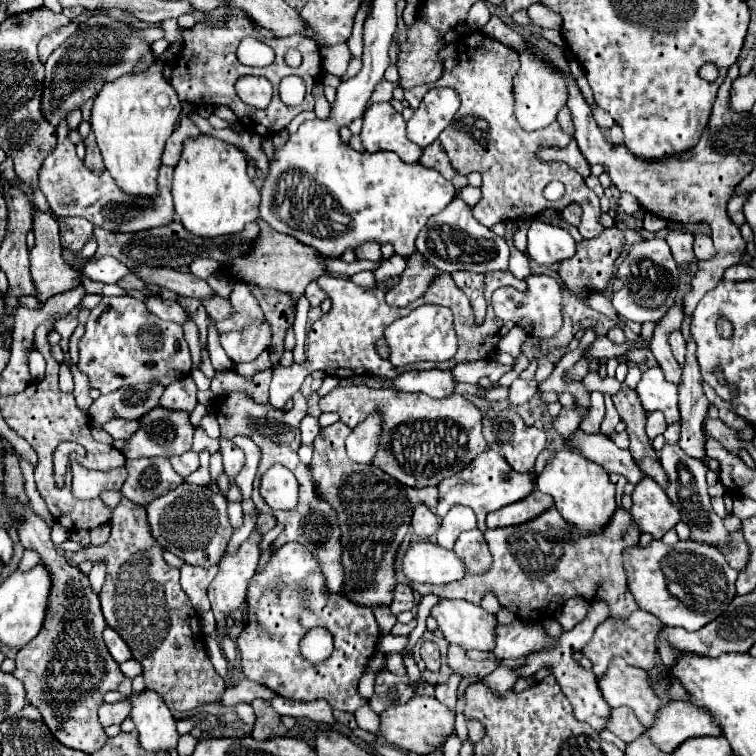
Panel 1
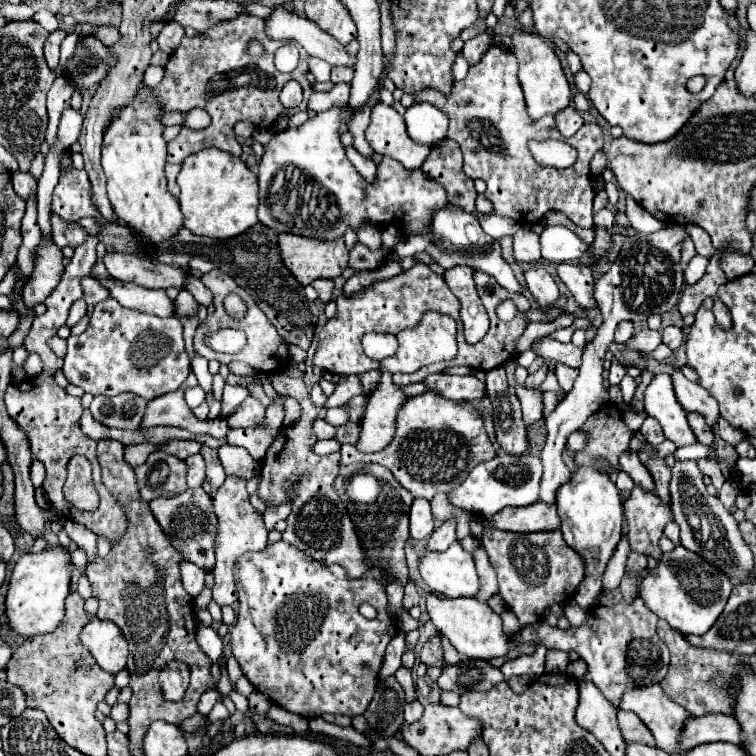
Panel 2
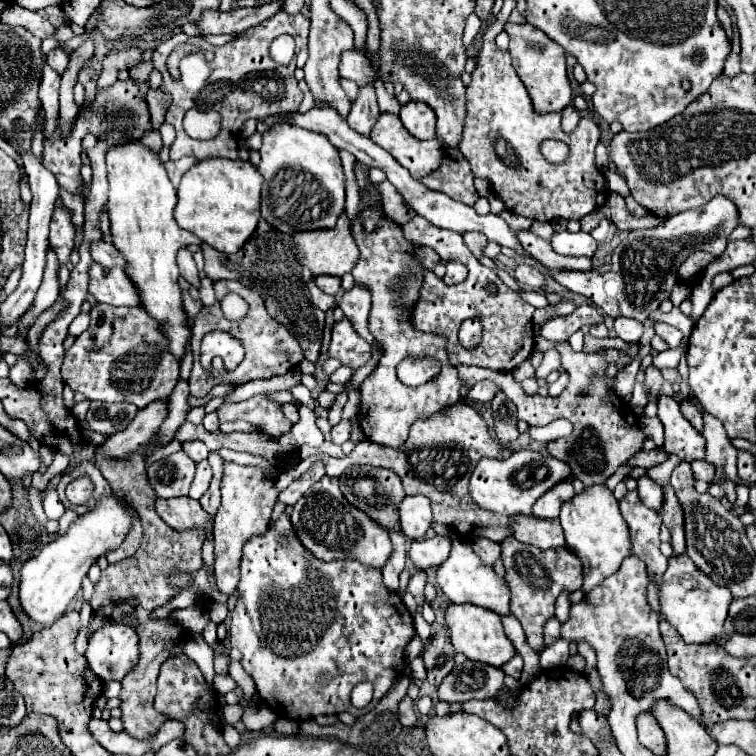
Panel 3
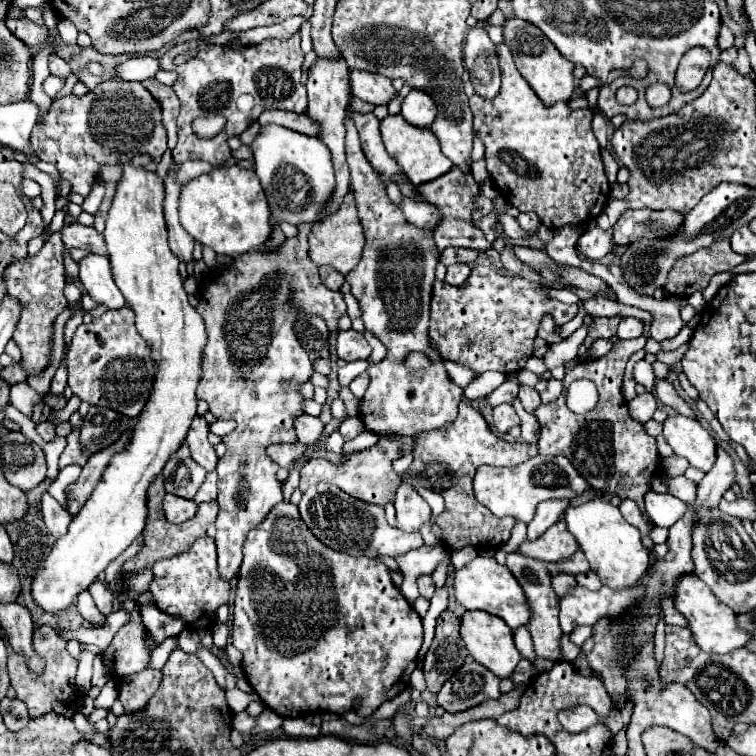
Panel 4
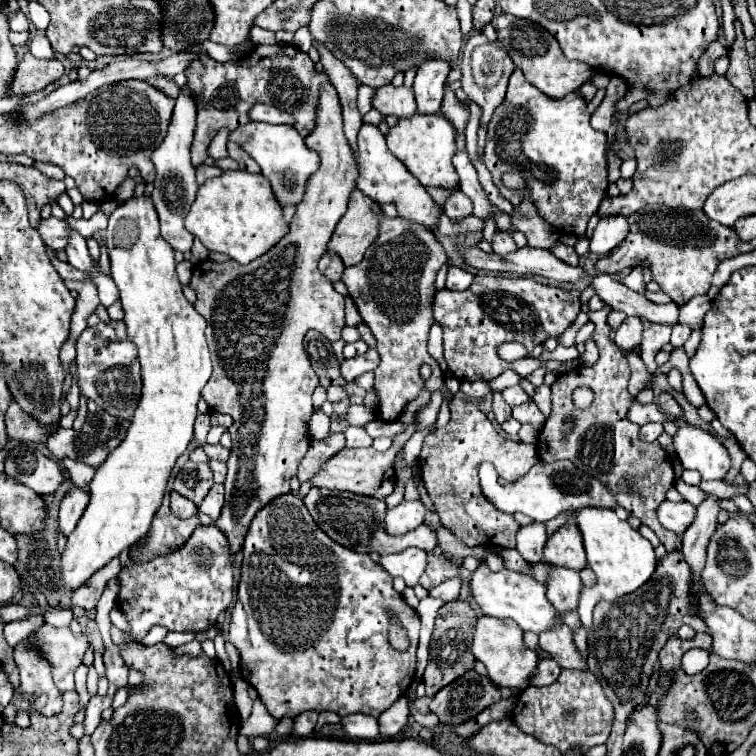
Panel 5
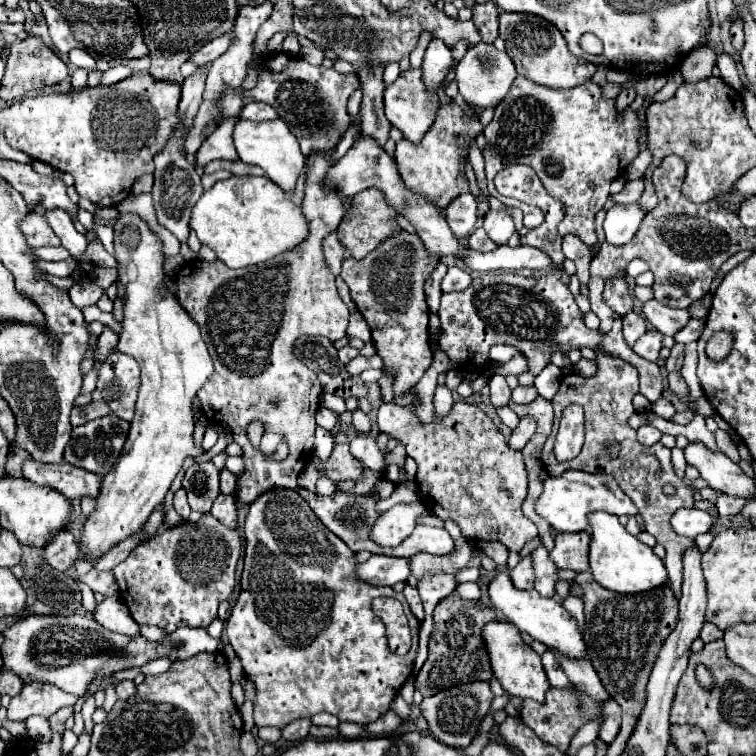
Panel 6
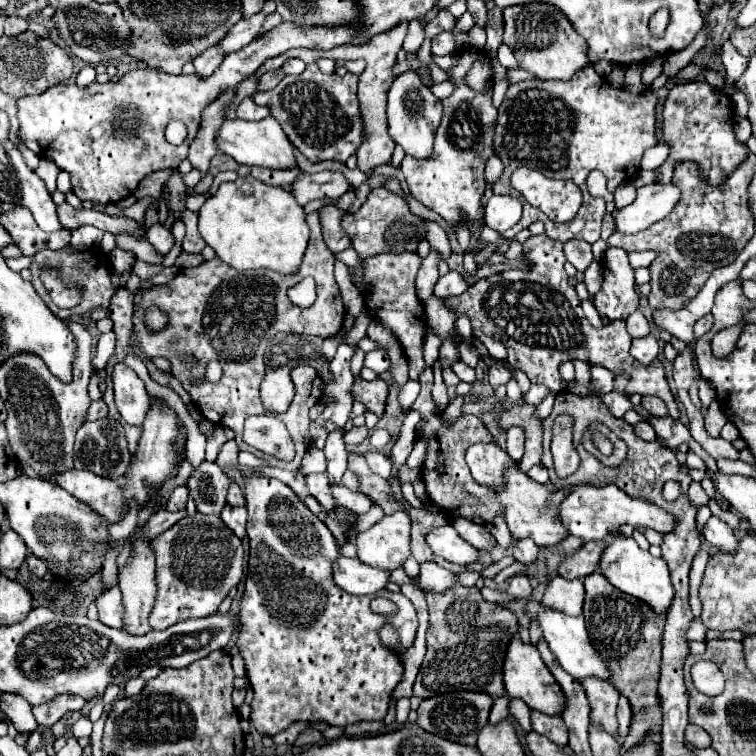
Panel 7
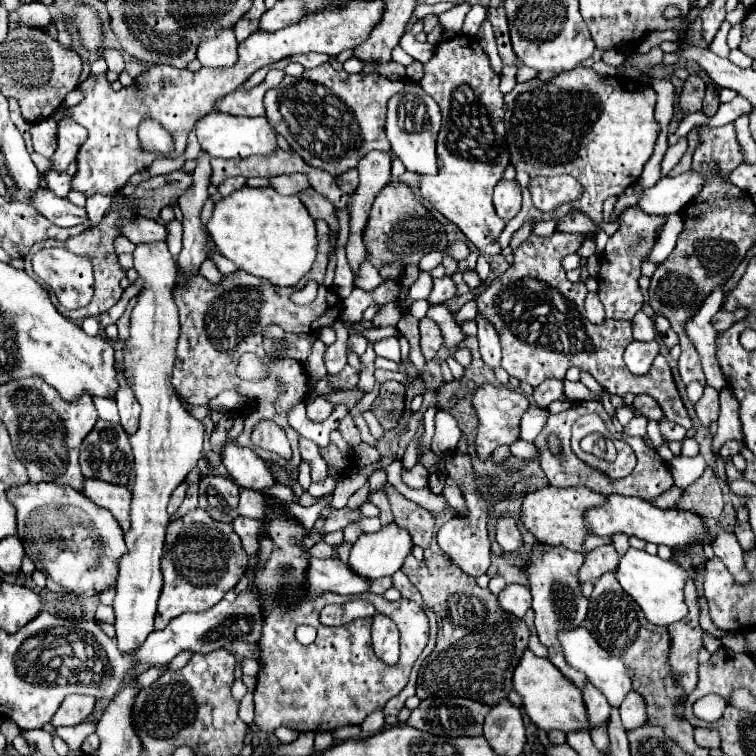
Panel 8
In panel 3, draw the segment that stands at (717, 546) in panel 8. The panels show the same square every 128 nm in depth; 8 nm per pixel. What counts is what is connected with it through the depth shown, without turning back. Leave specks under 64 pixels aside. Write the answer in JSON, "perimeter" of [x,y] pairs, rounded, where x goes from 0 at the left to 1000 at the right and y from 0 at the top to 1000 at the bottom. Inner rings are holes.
{"perimeter":[[[852,627],[852,630],[844,632],[844,653],[849,656],[849,664],[852,664],[857,672],[873,675],[878,653],[876,653],[876,646],[873,646],[868,638],[862,638],[860,630]]]}

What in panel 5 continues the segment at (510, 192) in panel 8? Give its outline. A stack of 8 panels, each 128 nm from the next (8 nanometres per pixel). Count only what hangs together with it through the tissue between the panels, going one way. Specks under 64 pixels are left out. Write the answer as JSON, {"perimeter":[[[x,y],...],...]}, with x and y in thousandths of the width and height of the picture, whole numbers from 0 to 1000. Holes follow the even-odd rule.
{"perimeter":[[[656,304],[656,310],[653,310],[653,320],[651,320],[651,328],[653,328],[656,336],[669,339],[672,333],[680,333],[680,331],[683,331],[683,320],[677,317],[677,312],[675,312],[672,307]]]}

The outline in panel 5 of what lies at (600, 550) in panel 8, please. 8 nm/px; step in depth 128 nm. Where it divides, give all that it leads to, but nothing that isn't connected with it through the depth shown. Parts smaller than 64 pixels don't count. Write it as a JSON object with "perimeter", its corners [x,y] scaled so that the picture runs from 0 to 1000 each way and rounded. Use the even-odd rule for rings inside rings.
{"perimeter":[[[751,688],[743,698],[738,698],[720,722],[720,741],[725,746],[770,754],[775,749],[775,733],[770,722],[767,701],[759,688]]]}

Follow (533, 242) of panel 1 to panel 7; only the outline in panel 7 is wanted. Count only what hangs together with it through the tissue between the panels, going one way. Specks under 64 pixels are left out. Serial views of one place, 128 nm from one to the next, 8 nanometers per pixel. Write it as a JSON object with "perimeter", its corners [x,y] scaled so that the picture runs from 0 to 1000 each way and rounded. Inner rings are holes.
{"perimeter":[[[892,243],[849,246],[836,270],[825,275],[815,275],[810,280],[815,307],[841,310],[862,299],[865,294],[884,286],[884,280],[889,280],[897,262],[899,262],[899,251]]]}

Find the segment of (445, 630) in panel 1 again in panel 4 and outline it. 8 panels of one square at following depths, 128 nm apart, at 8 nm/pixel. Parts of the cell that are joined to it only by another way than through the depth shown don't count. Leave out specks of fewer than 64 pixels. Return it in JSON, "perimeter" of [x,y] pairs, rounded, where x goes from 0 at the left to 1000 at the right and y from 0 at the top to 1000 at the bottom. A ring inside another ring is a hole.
{"perimeter":[[[616,807],[614,815],[608,817],[608,844],[614,847],[619,865],[638,881],[643,881],[648,889],[653,889],[659,897],[672,897],[680,886],[680,881],[690,873],[688,862],[680,854],[677,847],[677,831],[667,825],[659,815],[651,815],[646,810],[624,810]]]}

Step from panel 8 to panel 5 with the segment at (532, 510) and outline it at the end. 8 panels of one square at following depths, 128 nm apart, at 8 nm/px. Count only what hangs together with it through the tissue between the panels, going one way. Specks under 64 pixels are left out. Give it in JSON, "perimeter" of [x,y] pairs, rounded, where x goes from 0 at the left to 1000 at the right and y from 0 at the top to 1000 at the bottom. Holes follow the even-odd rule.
{"perimeter":[[[603,526],[603,537],[595,537],[598,553],[587,566],[566,574],[558,587],[558,598],[553,606],[558,622],[558,638],[574,664],[585,696],[593,698],[608,717],[616,722],[669,722],[680,725],[685,693],[675,680],[659,677],[635,651],[632,640],[632,619],[638,611],[651,611],[656,624],[669,635],[685,635],[693,630],[701,616],[706,616],[714,606],[709,598],[709,587],[680,585],[664,579],[651,558],[632,542],[632,537],[622,529]]]}

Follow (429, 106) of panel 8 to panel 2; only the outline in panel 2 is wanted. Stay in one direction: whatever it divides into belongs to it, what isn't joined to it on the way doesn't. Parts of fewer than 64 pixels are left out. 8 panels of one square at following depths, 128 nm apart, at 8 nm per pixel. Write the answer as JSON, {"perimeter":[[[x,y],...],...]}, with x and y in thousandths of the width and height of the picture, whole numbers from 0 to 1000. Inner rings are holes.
{"perimeter":[[[362,8],[349,24],[352,45],[360,53],[389,53],[410,74],[431,79],[437,87],[468,87],[458,63],[434,48],[418,29],[378,13],[376,8]]]}

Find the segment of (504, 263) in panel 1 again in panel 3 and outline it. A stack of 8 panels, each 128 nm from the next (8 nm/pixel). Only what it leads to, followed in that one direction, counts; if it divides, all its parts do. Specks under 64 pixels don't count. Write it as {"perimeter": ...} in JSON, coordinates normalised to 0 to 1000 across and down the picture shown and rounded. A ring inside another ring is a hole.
{"perimeter":[[[614,307],[611,315],[614,315],[614,323],[619,325],[619,331],[622,331],[630,341],[638,341],[638,339],[640,339],[638,331],[640,331],[643,323],[646,323],[646,317],[643,317],[640,310],[635,310],[635,307]],[[685,384],[685,389],[688,389],[688,394],[693,394],[698,402],[704,402],[704,405],[709,405],[709,407],[720,407],[722,402],[725,402],[725,397],[722,397],[722,392],[717,389],[717,386],[701,386],[701,384]]]}

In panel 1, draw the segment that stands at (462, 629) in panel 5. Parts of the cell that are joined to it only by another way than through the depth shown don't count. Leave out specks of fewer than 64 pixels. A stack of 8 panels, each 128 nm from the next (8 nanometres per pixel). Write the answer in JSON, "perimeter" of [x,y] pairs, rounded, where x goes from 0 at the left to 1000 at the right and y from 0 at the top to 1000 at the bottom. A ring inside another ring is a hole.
{"perimeter":[[[561,847],[558,854],[556,854],[556,868],[558,868],[558,873],[561,873],[561,878],[563,878],[563,884],[569,889],[579,889],[582,886],[582,876],[585,876],[582,873],[582,860],[579,860],[579,854],[574,849]]]}

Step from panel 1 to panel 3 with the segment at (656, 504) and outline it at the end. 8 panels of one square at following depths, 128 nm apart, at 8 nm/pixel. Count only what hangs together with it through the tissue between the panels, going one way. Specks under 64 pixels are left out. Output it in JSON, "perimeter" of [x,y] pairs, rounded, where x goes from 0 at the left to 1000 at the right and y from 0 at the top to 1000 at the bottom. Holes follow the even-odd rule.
{"perimeter":[[[836,648],[820,661],[820,677],[833,698],[833,717],[836,717],[836,733],[854,743],[857,759],[865,762],[868,772],[873,772],[876,759],[884,749],[884,738],[873,730],[873,696],[876,685],[870,677],[862,677],[862,672],[854,672],[854,667],[847,661],[844,651]]]}

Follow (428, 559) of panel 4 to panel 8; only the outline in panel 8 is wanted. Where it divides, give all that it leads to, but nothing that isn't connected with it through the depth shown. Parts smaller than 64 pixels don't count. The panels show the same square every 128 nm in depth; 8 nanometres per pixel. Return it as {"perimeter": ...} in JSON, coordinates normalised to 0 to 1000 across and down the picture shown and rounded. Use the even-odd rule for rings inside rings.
{"perimeter":[[[450,738],[410,741],[407,778],[415,786],[444,783],[444,786],[481,786],[489,780],[489,767],[471,762],[458,743]]]}

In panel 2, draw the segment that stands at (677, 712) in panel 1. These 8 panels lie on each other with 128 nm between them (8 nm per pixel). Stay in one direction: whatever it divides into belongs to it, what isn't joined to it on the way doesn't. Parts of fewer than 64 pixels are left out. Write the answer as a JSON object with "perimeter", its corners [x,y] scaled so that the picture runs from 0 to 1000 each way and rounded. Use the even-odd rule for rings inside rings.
{"perimeter":[[[910,947],[899,971],[899,989],[913,992],[934,981],[968,981],[979,984],[979,958],[968,947]]]}

